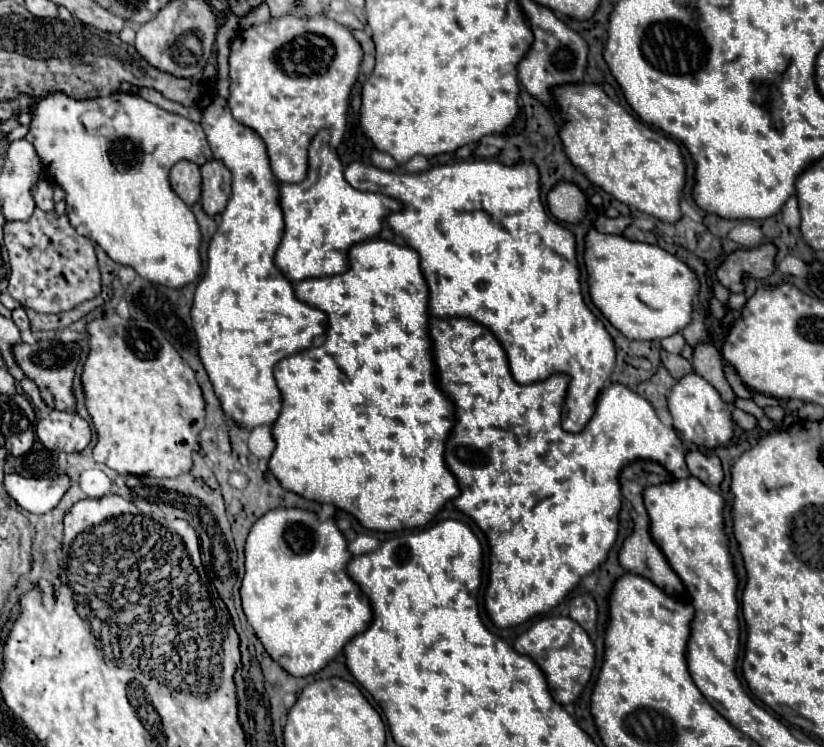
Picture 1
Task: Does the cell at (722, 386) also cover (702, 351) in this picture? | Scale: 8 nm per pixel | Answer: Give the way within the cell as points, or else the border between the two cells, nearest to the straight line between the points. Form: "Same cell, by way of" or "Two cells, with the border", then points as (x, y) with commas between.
Same cell, by way of (707, 369)

